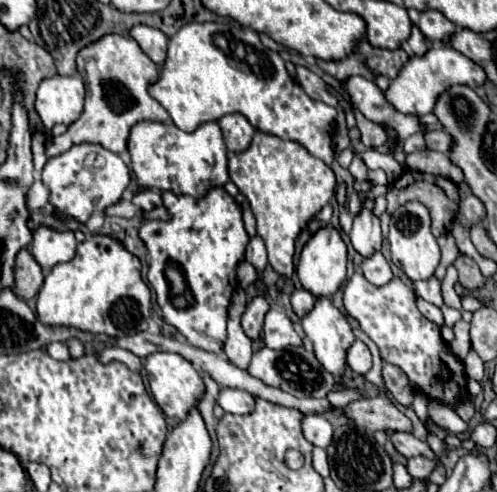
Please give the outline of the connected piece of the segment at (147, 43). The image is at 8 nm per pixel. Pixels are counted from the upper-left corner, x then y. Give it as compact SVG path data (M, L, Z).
M134 25L130 29L130 37L134 37L138 41L138 45L142 47L142 51L158 65L164 63L166 59L166 45L168 45L168 37L156 29L156 27L148 27L148 25Z

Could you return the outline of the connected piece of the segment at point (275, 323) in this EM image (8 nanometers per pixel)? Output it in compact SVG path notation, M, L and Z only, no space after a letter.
M272 307L266 315L262 339L264 339L264 345L270 349L284 349L288 345L302 345L302 339L294 331L292 321L278 307Z

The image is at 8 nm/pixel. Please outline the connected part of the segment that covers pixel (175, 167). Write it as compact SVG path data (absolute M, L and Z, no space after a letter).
M140 121L130 131L128 153L132 177L138 189L164 189L200 197L210 187L222 187L228 181L226 145L216 121L202 123L192 133L180 131L176 125Z

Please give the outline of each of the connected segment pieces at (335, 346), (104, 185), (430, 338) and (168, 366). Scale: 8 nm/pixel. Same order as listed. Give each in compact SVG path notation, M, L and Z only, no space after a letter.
M318 297L312 311L302 317L302 327L314 343L314 353L324 369L334 377L342 375L346 351L356 339L344 313L338 311L330 299Z
M80 143L66 153L48 159L42 171L42 181L48 185L52 205L58 213L86 223L94 209L104 211L108 205L120 201L130 185L130 169L120 155L104 149L100 143Z
M356 271L344 285L344 307L352 317L358 319L364 333L380 347L380 357L386 363L400 367L408 375L414 389L426 397L438 397L440 401L450 403L450 407L464 421L470 421L474 417L474 399L466 391L468 375L464 363L450 353L448 343L440 335L440 327L420 315L414 295L416 293L412 285L400 277L376 287L368 283L360 271Z
M152 353L144 359L144 367L146 367L146 377L148 377L148 385L150 391L158 403L158 407L168 415L168 417L176 417L176 419L184 419L186 413L196 405L198 397L204 391L200 373L192 367L192 363L188 363L182 355L176 353Z

